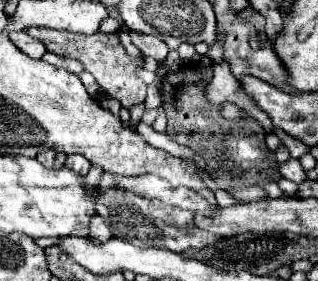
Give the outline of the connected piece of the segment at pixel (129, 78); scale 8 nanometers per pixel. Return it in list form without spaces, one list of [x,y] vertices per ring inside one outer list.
[[[37,26],[27,28],[27,32],[33,38],[41,40],[49,52],[61,54],[65,58],[77,58],[85,66],[85,70],[95,76],[95,80],[103,88],[103,92],[109,94],[109,96],[115,96],[121,102],[121,106],[129,108],[129,106],[145,100],[147,84],[143,80],[139,80],[137,74],[135,74],[135,70],[139,66],[143,66],[143,60],[131,58],[125,52],[117,34],[97,32],[93,36],[81,36],[81,34],[73,34],[73,32],[65,32],[65,30],[51,30],[51,28],[37,28]]]

